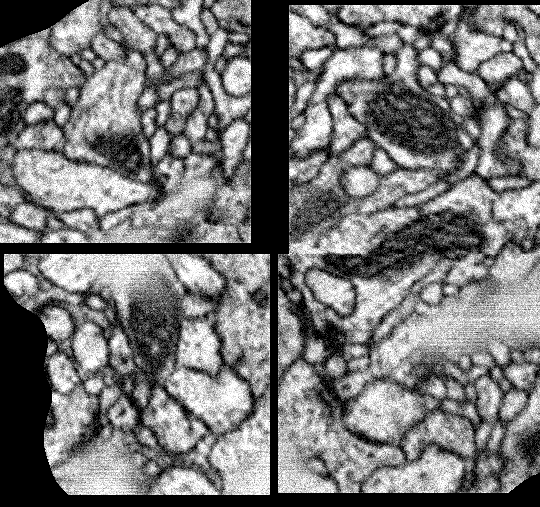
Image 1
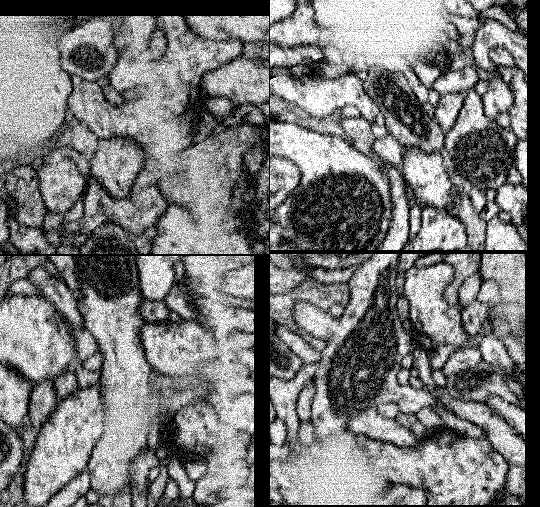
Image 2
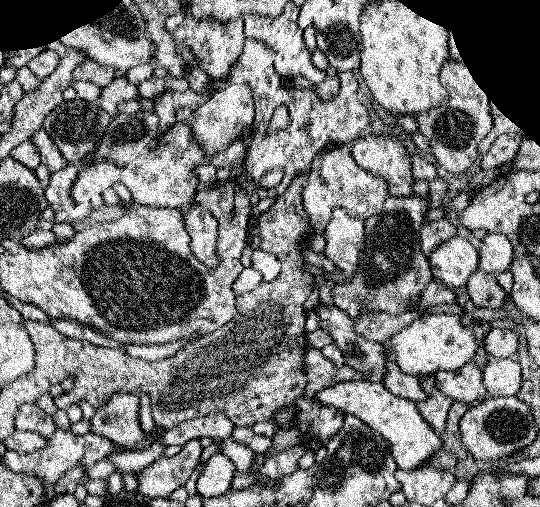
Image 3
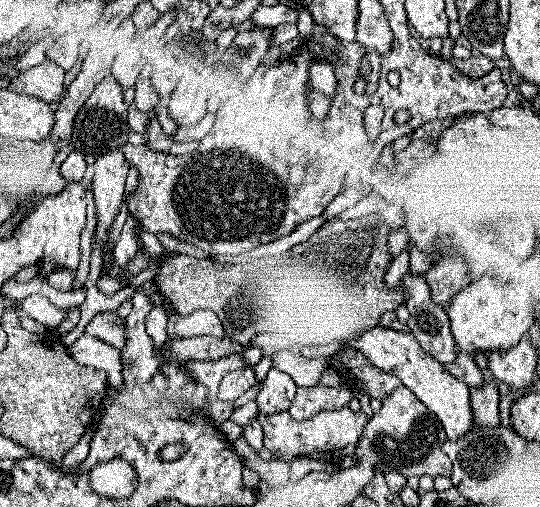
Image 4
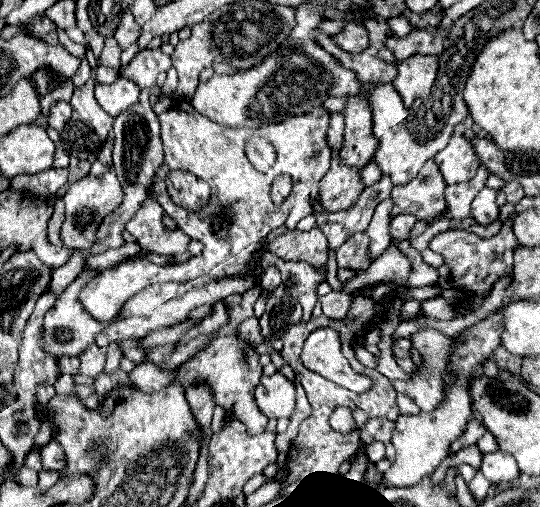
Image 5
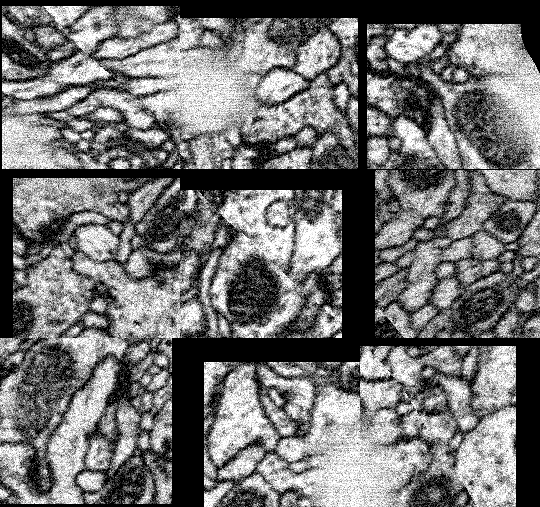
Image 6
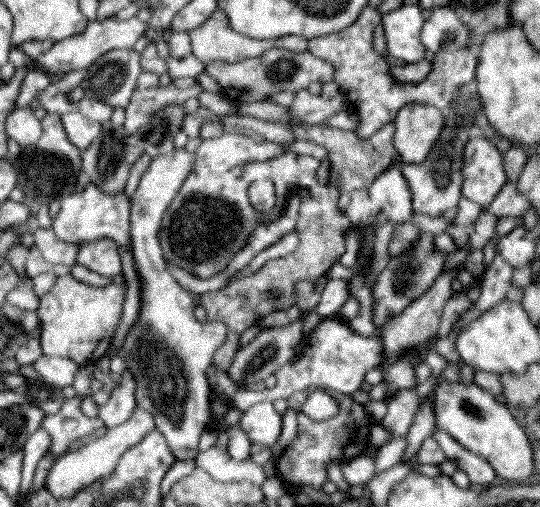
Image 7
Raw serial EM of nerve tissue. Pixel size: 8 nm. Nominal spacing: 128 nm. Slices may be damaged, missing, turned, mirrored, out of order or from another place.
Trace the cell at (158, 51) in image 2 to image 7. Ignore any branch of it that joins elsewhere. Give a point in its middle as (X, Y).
(378, 35)

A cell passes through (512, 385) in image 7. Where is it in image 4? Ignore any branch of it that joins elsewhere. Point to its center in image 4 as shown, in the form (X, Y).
(517, 368)

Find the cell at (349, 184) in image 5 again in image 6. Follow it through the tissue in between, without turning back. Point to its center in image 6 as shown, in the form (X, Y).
(259, 125)

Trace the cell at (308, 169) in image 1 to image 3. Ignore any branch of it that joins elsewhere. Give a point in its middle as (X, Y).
(216, 425)

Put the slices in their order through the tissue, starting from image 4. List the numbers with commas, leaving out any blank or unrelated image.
4, 3, 1, 2, 7, 6, 5

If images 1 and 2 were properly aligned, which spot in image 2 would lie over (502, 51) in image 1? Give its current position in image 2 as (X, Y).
(473, 377)

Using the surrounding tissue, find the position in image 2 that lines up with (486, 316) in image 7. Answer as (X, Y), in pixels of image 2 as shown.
(28, 312)

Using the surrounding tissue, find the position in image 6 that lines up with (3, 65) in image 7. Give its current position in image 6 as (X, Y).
(464, 429)

